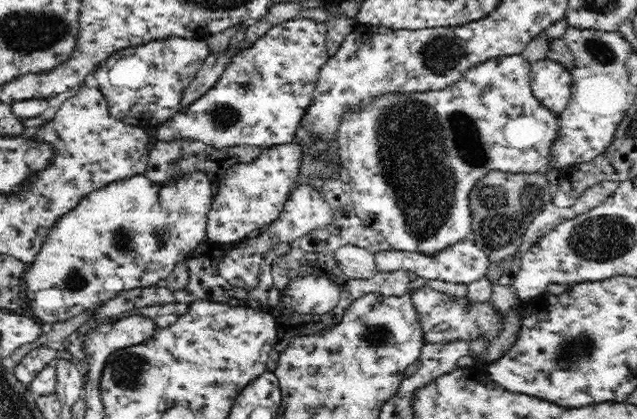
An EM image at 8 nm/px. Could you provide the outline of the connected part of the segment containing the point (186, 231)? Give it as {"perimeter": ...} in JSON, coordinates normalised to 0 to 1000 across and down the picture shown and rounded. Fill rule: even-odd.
{"perimeter":[[[300,403],[300,406],[292,406],[292,408],[289,408],[289,411],[275,411],[275,413],[272,413],[272,415],[270,415],[270,422],[268,422],[268,420],[265,420],[265,422],[264,422],[264,425],[262,425],[262,427],[264,427],[264,430],[262,430],[262,432],[256,432],[256,434],[246,434],[246,432],[240,432],[240,430],[235,430],[235,425],[231,425],[231,422],[229,422],[229,420],[228,420],[228,418],[226,418],[226,415],[224,415],[224,418],[215,418],[215,420],[209,420],[209,422],[206,422],[206,425],[201,425],[201,427],[199,427],[199,430],[187,430],[187,432],[182,432],[182,434],[181,434],[181,437],[173,437],[173,439],[171,439],[171,442],[166,442],[166,444],[165,444],[165,446],[163,446],[163,449],[159,449],[159,451],[157,451],[157,453],[149,453],[149,456],[144,456],[144,458],[143,458],[143,461],[141,461],[141,463],[137,463],[137,468],[133,468],[133,473],[130,473],[130,477],[127,477],[127,480],[126,480],[126,482],[124,482],[124,489],[121,489],[121,492],[118,492],[118,496],[113,496],[113,499],[111,499],[111,501],[108,501],[108,506],[104,506],[104,508],[102,508],[102,511],[99,511],[99,516],[94,516],[94,518],[93,518],[93,520],[91,520],[91,523],[89,523],[89,525],[88,525],[88,527],[86,527],[86,535],[83,535],[83,539],[80,539],[80,544],[78,544],[78,547],[77,547],[77,549],[75,549],[75,551],[74,551],[74,554],[72,554],[72,556],[74,556],[74,563],[71,563],[71,573],[69,573],[69,575],[68,575],[68,582],[66,582],[66,587],[64,587],[64,597],[63,597],[63,601],[61,601],[61,609],[60,609],[60,611],[58,611],[58,613],[57,613],[57,616],[55,616],[55,623],[53,623],[53,625],[52,625],[52,628],[49,628],[49,630],[46,630],[46,640],[44,640],[44,642],[42,642],[42,644],[41,644],[41,649],[39,649],[39,652],[38,652],[38,656],[36,656],[36,659],[35,659],[35,671],[36,671],[36,673],[39,673],[39,706],[41,706],[41,709],[42,709],[42,714],[41,714],[41,726],[44,726],[44,728],[42,728],[42,735],[44,735],[44,737],[42,737],[42,742],[47,742],[47,745],[50,745],[50,749],[49,749],[49,757],[50,757],[50,759],[52,759],[52,761],[53,761],[53,764],[55,764],[55,768],[57,768],[57,771],[58,771],[58,776],[61,776],[61,780],[64,780],[64,783],[68,783],[68,780],[66,780],[66,776],[68,776],[68,773],[69,773],[69,776],[71,776],[71,773],[80,773],[80,771],[82,771],[82,773],[83,773],[83,771],[85,771],[85,768],[96,768],[96,766],[99,766],[99,764],[105,764],[105,761],[107,761],[107,759],[111,759],[111,754],[121,754],[121,752],[122,752],[122,749],[127,749],[127,745],[130,745],[130,742],[132,742],[132,740],[135,740],[135,737],[138,737],[138,735],[140,735],[140,737],[148,737],[148,735],[151,735],[151,733],[152,733],[152,730],[159,730],[159,728],[160,728],[160,726],[163,726],[163,723],[165,723],[165,721],[166,721],[166,718],[170,718],[170,716],[174,716],[174,714],[176,714],[176,711],[181,711],[181,709],[182,709],[182,706],[184,706],[184,704],[185,704],[185,702],[187,702],[187,699],[188,699],[188,697],[190,697],[190,695],[198,695],[198,692],[206,692],[206,690],[210,690],[210,687],[232,687],[232,690],[235,690],[235,692],[239,692],[239,690],[240,690],[240,673],[245,673],[245,675],[246,675],[246,668],[250,668],[250,663],[253,663],[253,668],[259,668],[259,666],[261,666],[261,663],[262,663],[262,661],[264,661],[264,659],[262,659],[262,654],[265,654],[265,649],[270,649],[270,647],[272,647],[272,644],[273,644],[273,642],[275,642],[275,635],[278,635],[278,630],[279,630],[279,628],[281,628],[281,625],[286,625],[286,623],[287,623],[287,621],[294,621],[294,616],[297,616],[297,613],[298,613],[298,611],[300,611],[300,609],[301,609],[301,606],[311,606],[311,604],[312,604],[312,601],[314,601],[314,599],[316,599],[316,587],[319,587],[319,582],[322,582],[322,578],[323,578],[323,554],[322,554],[322,549],[323,549],[323,530],[325,530],[325,513],[323,513],[323,511],[325,511],[325,506],[328,506],[328,492],[331,492],[331,487],[333,487],[333,480],[334,480],[334,468],[336,468],[336,453],[338,453],[338,427],[336,427],[336,420],[330,420],[330,411],[325,411],[325,408],[323,408],[323,406],[322,406],[322,403]],[[234,625],[253,625],[253,630],[256,630],[256,644],[253,644],[253,649],[256,649],[256,654],[250,654],[250,663],[243,663],[243,659],[228,659],[228,654],[224,654],[224,659],[215,659],[215,635],[224,635],[224,630],[234,630]]]}

